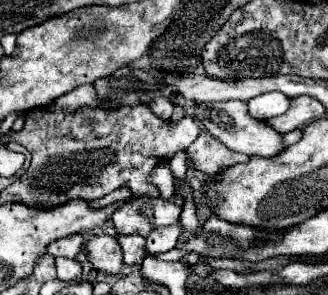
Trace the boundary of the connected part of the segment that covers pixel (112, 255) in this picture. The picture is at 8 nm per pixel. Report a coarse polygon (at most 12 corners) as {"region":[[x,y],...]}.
{"region":[[98,235],[86,243],[98,271],[120,275],[124,261],[116,237]]}

